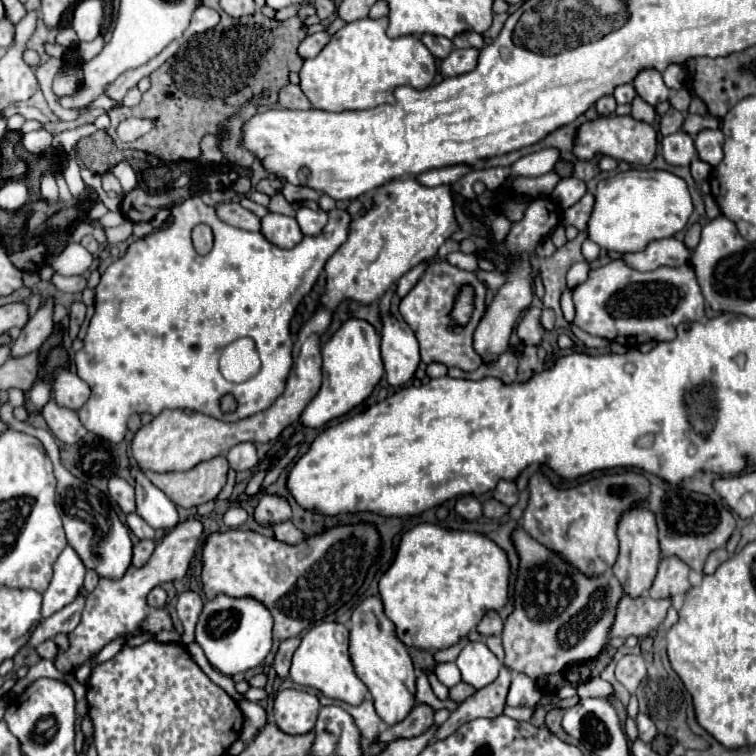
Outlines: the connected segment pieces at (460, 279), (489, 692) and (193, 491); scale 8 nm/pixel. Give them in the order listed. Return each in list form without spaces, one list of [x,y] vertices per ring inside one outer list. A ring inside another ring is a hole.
[[[445,260],[433,262],[425,270],[423,278],[415,284],[415,288],[401,300],[399,312],[405,318],[405,322],[411,326],[411,330],[415,332],[415,336],[419,340],[421,362],[425,362],[425,364],[439,362],[439,364],[445,364],[447,368],[455,366],[455,368],[461,368],[465,372],[473,372],[481,366],[481,356],[477,356],[473,352],[473,332],[475,332],[483,312],[485,312],[485,286],[475,278],[473,272],[459,270],[459,268],[451,266]],[[467,284],[473,288],[473,296],[475,296],[471,320],[465,326],[449,328],[449,326],[455,324],[453,316],[451,316],[451,310],[453,310],[453,304],[457,300],[457,294]]]
[[[503,666],[495,682],[477,690],[475,696],[467,698],[465,702],[459,704],[459,708],[455,712],[451,712],[449,720],[441,728],[437,728],[437,738],[439,740],[447,738],[465,722],[471,722],[471,720],[477,720],[477,718],[501,716],[503,708],[505,708],[505,698],[507,698],[507,692],[509,692],[511,678],[513,678],[513,672]]]
[[[215,456],[207,462],[197,464],[187,472],[159,474],[159,472],[147,470],[145,476],[159,490],[163,490],[171,502],[183,508],[193,508],[217,498],[217,494],[227,482],[227,472],[229,472],[227,458]]]

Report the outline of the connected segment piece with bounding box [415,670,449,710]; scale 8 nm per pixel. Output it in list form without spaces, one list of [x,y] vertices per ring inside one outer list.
[[[421,670],[421,674],[417,676],[415,704],[427,704],[427,706],[431,706],[433,710],[449,708],[449,702],[443,702],[443,700],[439,700],[439,698],[433,694],[433,690],[431,690],[431,684],[429,684],[429,678],[427,678],[427,670]]]

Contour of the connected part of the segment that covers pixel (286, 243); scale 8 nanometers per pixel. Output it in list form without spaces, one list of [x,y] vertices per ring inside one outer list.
[[[267,214],[261,218],[261,234],[279,248],[293,248],[303,240],[299,224],[295,218],[283,214]]]

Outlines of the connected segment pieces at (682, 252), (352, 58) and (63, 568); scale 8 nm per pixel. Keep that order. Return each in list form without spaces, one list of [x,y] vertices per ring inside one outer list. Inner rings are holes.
[[[677,238],[653,240],[641,252],[627,252],[621,260],[639,272],[651,272],[661,266],[681,266],[691,260],[691,252]]]
[[[387,18],[349,22],[333,34],[329,44],[315,58],[303,62],[303,68],[299,70],[299,86],[313,108],[325,112],[367,110],[389,102],[391,92],[397,86],[423,90],[433,82],[437,66],[425,44],[415,36],[389,38],[385,34],[387,24]]]
[[[67,546],[53,566],[53,580],[43,594],[41,616],[49,618],[63,606],[71,604],[77,598],[79,588],[83,586],[83,578],[85,578],[85,566],[77,556],[77,552],[71,546]]]

